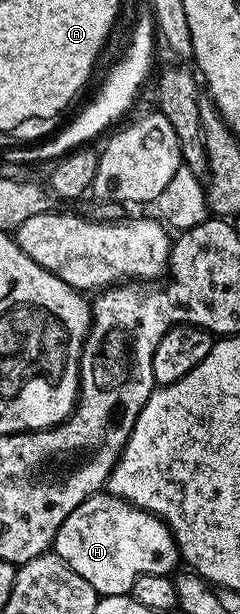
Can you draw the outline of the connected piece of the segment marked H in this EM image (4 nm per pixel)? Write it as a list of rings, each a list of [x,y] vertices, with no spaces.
[[[99,493],[89,495],[60,525],[60,529],[54,538],[53,554],[59,555],[68,566],[92,589],[98,591],[99,596],[104,595],[124,595],[130,592],[136,577],[141,575],[170,575],[175,570],[174,566],[179,566],[180,556],[178,546],[174,540],[174,534],[170,532],[170,526],[159,519],[150,511],[145,511],[139,507],[133,507],[128,501],[109,493]]]

